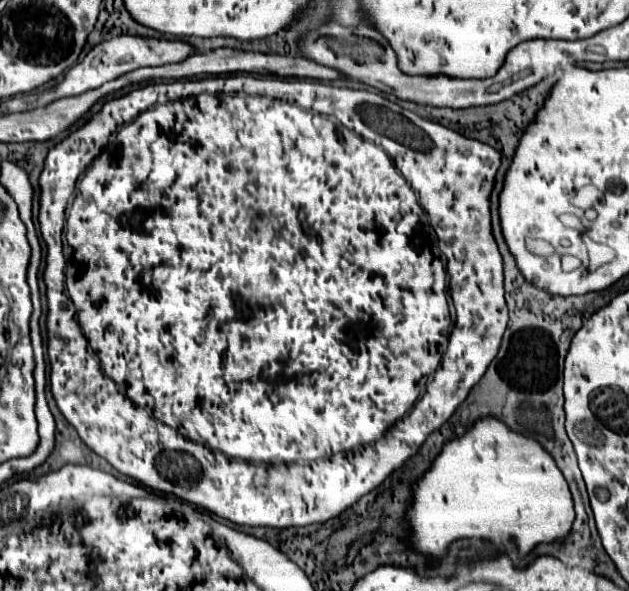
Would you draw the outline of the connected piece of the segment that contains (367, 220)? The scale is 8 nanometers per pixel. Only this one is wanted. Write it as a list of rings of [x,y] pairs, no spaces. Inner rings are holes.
[[[213,76],[213,78],[205,78],[205,80],[175,80],[175,82],[161,82],[161,84],[147,84],[143,88],[137,88],[121,98],[115,98],[111,102],[107,102],[99,114],[95,114],[85,126],[81,126],[77,132],[69,134],[61,144],[57,144],[53,150],[49,150],[47,154],[47,160],[45,160],[45,170],[41,172],[41,178],[39,178],[39,184],[41,184],[41,210],[39,210],[39,226],[41,226],[41,234],[43,234],[43,240],[47,242],[47,268],[45,268],[45,284],[47,284],[47,302],[49,302],[49,316],[47,316],[47,330],[49,330],[49,360],[51,360],[51,392],[55,396],[55,402],[59,406],[59,410],[63,412],[63,416],[67,418],[67,422],[77,430],[77,434],[81,436],[81,440],[93,450],[97,452],[101,458],[105,458],[113,468],[117,468],[121,474],[141,482],[143,486],[149,486],[153,490],[159,490],[159,492],[165,492],[165,494],[173,494],[185,502],[191,502],[199,508],[205,508],[225,520],[231,520],[233,524],[241,524],[241,526],[271,526],[271,528],[291,528],[291,526],[309,526],[309,524],[321,524],[321,522],[327,522],[329,518],[335,518],[339,516],[341,512],[345,512],[349,506],[353,506],[361,496],[369,494],[373,488],[377,488],[387,476],[391,476],[397,468],[401,468],[419,448],[421,444],[427,440],[427,436],[433,432],[433,430],[439,430],[451,416],[453,412],[459,408],[459,404],[469,396],[471,388],[481,380],[481,376],[485,374],[487,366],[491,364],[491,360],[497,356],[499,352],[499,344],[501,344],[501,338],[503,338],[503,332],[507,328],[507,304],[505,304],[505,290],[503,290],[503,258],[501,258],[501,252],[497,248],[497,242],[493,238],[493,230],[491,230],[491,210],[489,210],[489,196],[491,196],[491,188],[495,186],[495,176],[497,176],[497,170],[501,166],[501,156],[495,148],[483,144],[483,142],[477,142],[477,140],[471,140],[471,138],[465,138],[441,124],[435,124],[435,122],[429,122],[429,120],[423,120],[419,118],[417,114],[409,112],[409,110],[403,110],[401,106],[393,104],[391,100],[383,98],[381,94],[373,94],[373,92],[367,92],[367,90],[351,90],[351,88],[335,88],[335,86],[327,86],[327,84],[319,84],[319,82],[303,82],[303,80],[283,80],[283,78],[253,78],[253,76]],[[83,172],[83,178],[81,182],[77,184],[79,176]],[[75,184],[77,184],[77,194],[75,194],[75,200],[71,204],[71,212],[69,212],[69,218],[67,218],[67,232],[65,232],[65,238],[67,238],[67,246],[69,246],[69,258],[71,258],[71,272],[69,276],[65,276],[65,256],[63,256],[63,240],[61,240],[61,232],[63,232],[63,224],[65,224],[65,208],[67,208],[67,202],[75,190]],[[431,226],[439,238],[439,246],[435,244],[435,236],[431,236]],[[441,252],[447,258],[447,272],[443,262],[441,261]],[[446,275],[457,276],[459,282],[457,282],[457,294],[459,294],[459,310],[456,310],[455,320],[459,322],[459,344],[449,344],[449,332],[451,330],[451,318],[449,314],[448,302],[446,298]],[[89,344],[91,344],[91,350],[95,352],[95,360],[91,354],[89,354]]]

